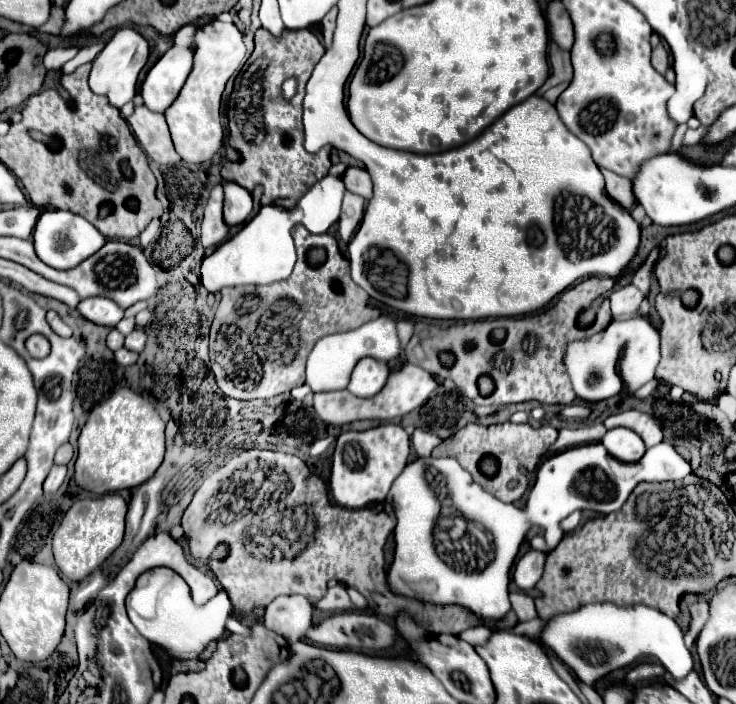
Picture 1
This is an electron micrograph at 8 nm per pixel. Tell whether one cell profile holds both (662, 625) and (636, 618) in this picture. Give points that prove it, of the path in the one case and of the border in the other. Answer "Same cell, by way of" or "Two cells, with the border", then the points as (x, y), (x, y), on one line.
Same cell, by way of (649, 625)

